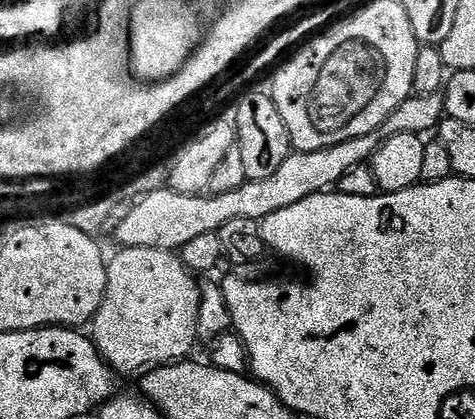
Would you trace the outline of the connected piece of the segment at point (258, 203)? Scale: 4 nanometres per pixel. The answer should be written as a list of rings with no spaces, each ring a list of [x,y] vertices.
[[[414,94],[407,101],[403,101],[403,105],[399,105],[399,109],[395,109],[395,113],[391,113],[391,117],[387,117],[387,121],[379,130],[373,131],[371,134],[364,135],[363,137],[355,137],[351,141],[343,141],[339,145],[331,145],[327,149],[293,151],[287,157],[287,161],[283,161],[283,165],[279,165],[279,170],[276,173],[271,173],[271,177],[263,177],[263,181],[250,179],[237,189],[229,193],[219,193],[218,195],[210,193],[203,195],[180,195],[168,189],[152,191],[150,195],[140,196],[139,201],[134,202],[126,210],[125,214],[122,215],[119,224],[119,232],[121,231],[121,234],[117,237],[118,244],[121,247],[150,247],[151,249],[176,252],[183,245],[187,245],[187,241],[191,241],[203,233],[211,233],[212,231],[220,233],[223,225],[227,225],[227,221],[235,221],[239,217],[266,219],[267,217],[271,217],[271,213],[279,213],[279,209],[291,209],[291,205],[295,205],[298,201],[303,201],[307,197],[332,192],[336,188],[337,183],[343,181],[343,177],[348,171],[355,169],[355,165],[369,163],[373,158],[373,154],[381,148],[381,144],[391,137],[395,137],[399,133],[424,136],[426,134],[425,131],[436,132],[444,115],[445,100],[441,95]]]

